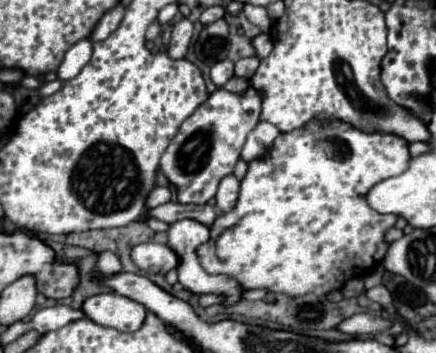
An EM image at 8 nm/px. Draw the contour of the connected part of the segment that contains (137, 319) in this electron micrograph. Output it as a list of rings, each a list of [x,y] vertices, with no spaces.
[[[114,291],[88,297],[80,309],[90,321],[104,327],[114,327],[118,331],[136,331],[142,327],[146,317],[144,305]]]

